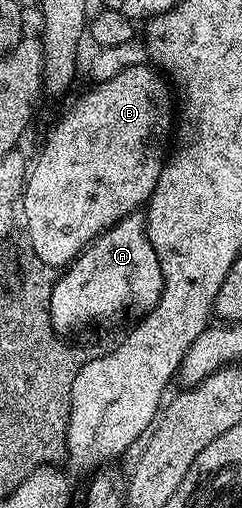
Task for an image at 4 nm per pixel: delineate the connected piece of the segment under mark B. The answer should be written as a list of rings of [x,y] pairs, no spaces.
[[[150,64],[129,67],[121,71],[121,75],[113,75],[113,79],[98,82],[91,88],[95,89],[89,90],[56,123],[39,159],[30,166],[27,183],[23,186],[21,221],[27,224],[30,252],[37,255],[42,265],[70,265],[93,238],[100,237],[110,225],[116,225],[121,218],[146,206],[157,187],[173,137],[173,93],[168,82]]]

